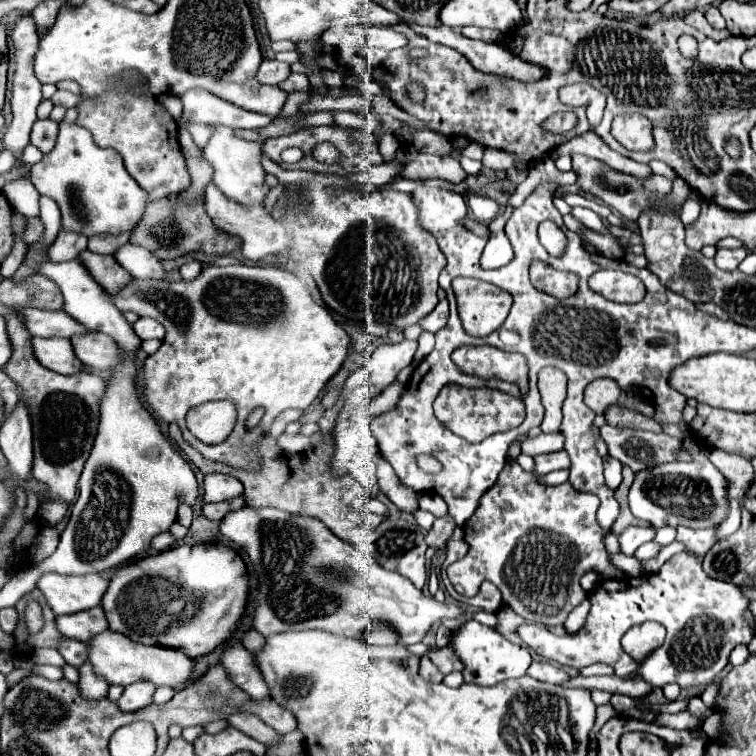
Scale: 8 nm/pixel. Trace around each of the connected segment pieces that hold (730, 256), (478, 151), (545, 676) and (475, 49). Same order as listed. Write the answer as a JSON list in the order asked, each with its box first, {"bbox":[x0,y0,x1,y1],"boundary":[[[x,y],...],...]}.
[{"bbox":[714,246,746,270],"boundary":[[[742,246],[742,248],[734,248],[734,250],[730,250],[730,248],[720,248],[718,252],[716,252],[716,256],[714,256],[714,260],[716,260],[716,264],[722,268],[722,270],[736,270],[738,268],[738,264],[746,258],[746,248]]]},{"bbox":[458,142,485,161],"boundary":[[[471,142],[465,149],[458,152],[460,156],[466,156],[468,158],[481,161],[484,155],[485,148],[479,144]]]},{"bbox":[528,662,570,684],"boundary":[[[532,662],[528,676],[536,678],[540,682],[550,682],[550,684],[562,684],[562,682],[570,680],[570,676],[564,670],[556,668],[554,664],[548,664],[548,662]]]},{"bbox":[412,26,548,82],"boundary":[[[412,26],[416,32],[422,32],[426,38],[430,38],[432,42],[442,42],[458,52],[462,52],[470,64],[480,70],[480,72],[486,72],[486,74],[496,74],[496,76],[504,76],[504,78],[512,78],[512,80],[518,80],[518,82],[538,82],[542,80],[546,74],[548,74],[548,68],[540,66],[540,64],[534,64],[534,62],[526,62],[522,60],[520,56],[516,54],[510,54],[506,48],[502,46],[496,46],[496,44],[484,44],[480,40],[470,40],[466,36],[462,36],[460,30],[452,30],[452,28],[446,28],[446,26],[436,26],[436,28],[430,28],[430,26]]]}]

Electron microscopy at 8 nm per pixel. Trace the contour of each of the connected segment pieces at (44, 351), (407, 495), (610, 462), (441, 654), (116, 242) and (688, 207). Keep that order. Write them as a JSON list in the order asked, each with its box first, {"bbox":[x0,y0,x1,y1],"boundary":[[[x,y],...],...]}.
[{"bbox":[34,338,84,374],"boundary":[[[34,338],[34,354],[38,362],[58,374],[78,374],[84,364],[74,356],[70,340],[62,338]]]},{"bbox":[378,462,420,514],"boundary":[[[380,462],[378,464],[378,484],[382,488],[382,492],[404,512],[414,514],[420,506],[418,506],[418,492],[414,488],[408,488],[406,484],[402,484],[398,480],[398,476],[394,474],[394,470],[390,468],[388,462]]]},{"bbox":[603,455,623,490],"boundary":[[[607,455],[603,457],[603,466],[607,485],[616,490],[623,479],[622,464],[618,460]]]},{"bbox":[428,646,464,674],"boundary":[[[452,646],[428,652],[428,658],[436,664],[436,668],[438,668],[442,674],[450,674],[450,672],[454,672],[454,670],[458,670],[458,672],[464,670],[464,668],[462,668],[462,666],[464,666],[462,660],[456,656],[456,652],[454,652]]]},{"bbox":[88,234,130,254],"boundary":[[[122,234],[122,236],[92,236],[88,242],[88,250],[90,252],[98,252],[98,254],[116,254],[116,250],[120,246],[124,246],[128,242],[130,234]]]},{"bbox":[680,200,700,226],"boundary":[[[688,200],[688,202],[684,202],[684,206],[682,206],[680,220],[682,220],[684,226],[688,226],[688,224],[692,224],[692,222],[698,218],[698,214],[700,214],[700,202]]]}]

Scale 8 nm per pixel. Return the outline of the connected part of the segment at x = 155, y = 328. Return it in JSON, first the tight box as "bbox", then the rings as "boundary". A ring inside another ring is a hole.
{"bbox":[134,318,164,340],"boundary":[[[140,318],[136,324],[134,324],[134,332],[140,340],[152,340],[152,338],[158,338],[162,340],[164,338],[164,328],[160,322],[156,322],[154,318]]]}

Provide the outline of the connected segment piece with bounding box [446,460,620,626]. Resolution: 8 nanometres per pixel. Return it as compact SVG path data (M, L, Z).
M508 460L506 468L498 476L498 482L482 496L478 510L464 526L464 540L468 542L470 550L462 560L448 566L448 578L456 592L464 596L474 596L480 584L488 580L500 588L504 604L510 606L518 616L544 626L562 626L568 614L584 600L580 578L586 572L598 572L604 578L620 576L604 546L604 536L608 530L600 528L596 520L598 506L598 496L580 494L570 482L560 486L542 486L534 482L534 474L522 470L516 460Z

